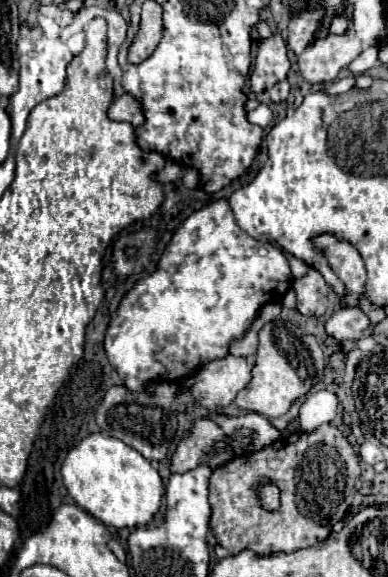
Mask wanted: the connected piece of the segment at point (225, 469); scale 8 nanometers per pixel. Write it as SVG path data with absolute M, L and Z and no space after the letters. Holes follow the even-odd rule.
M322 424L314 432L282 436L274 444L236 456L212 472L210 530L218 544L230 554L254 550L266 556L316 546L332 532L332 504L336 500L352 500L354 496L354 486L346 486L346 476L350 476L350 484L356 484L356 490L360 490L358 456L336 426ZM268 480L280 488L278 512L270 512L258 504L258 486Z

